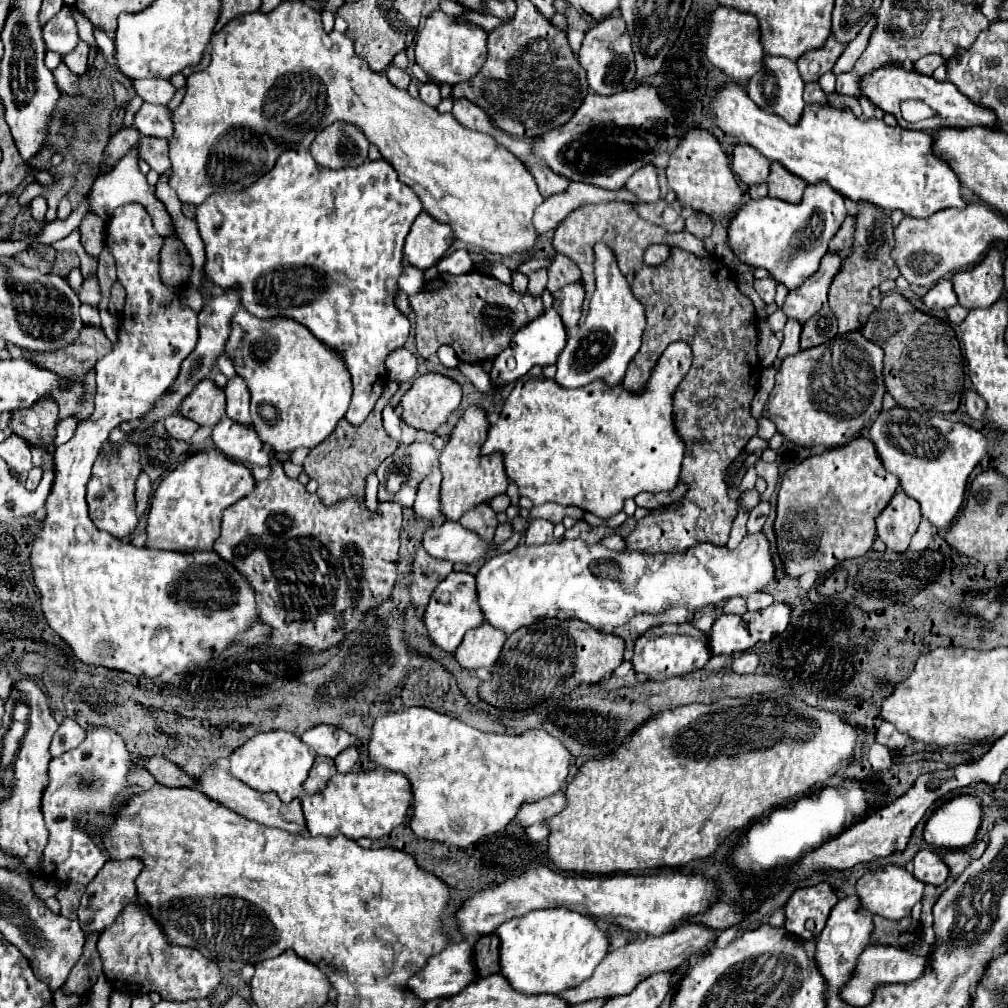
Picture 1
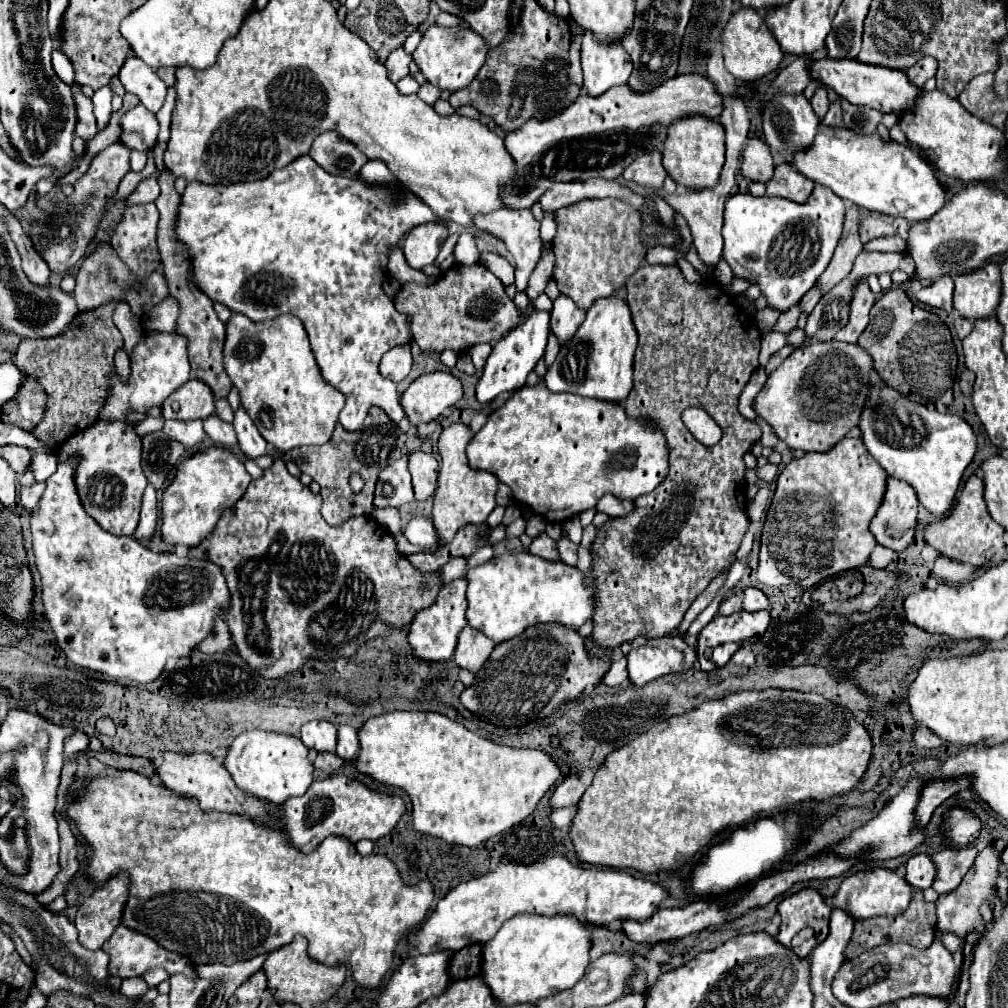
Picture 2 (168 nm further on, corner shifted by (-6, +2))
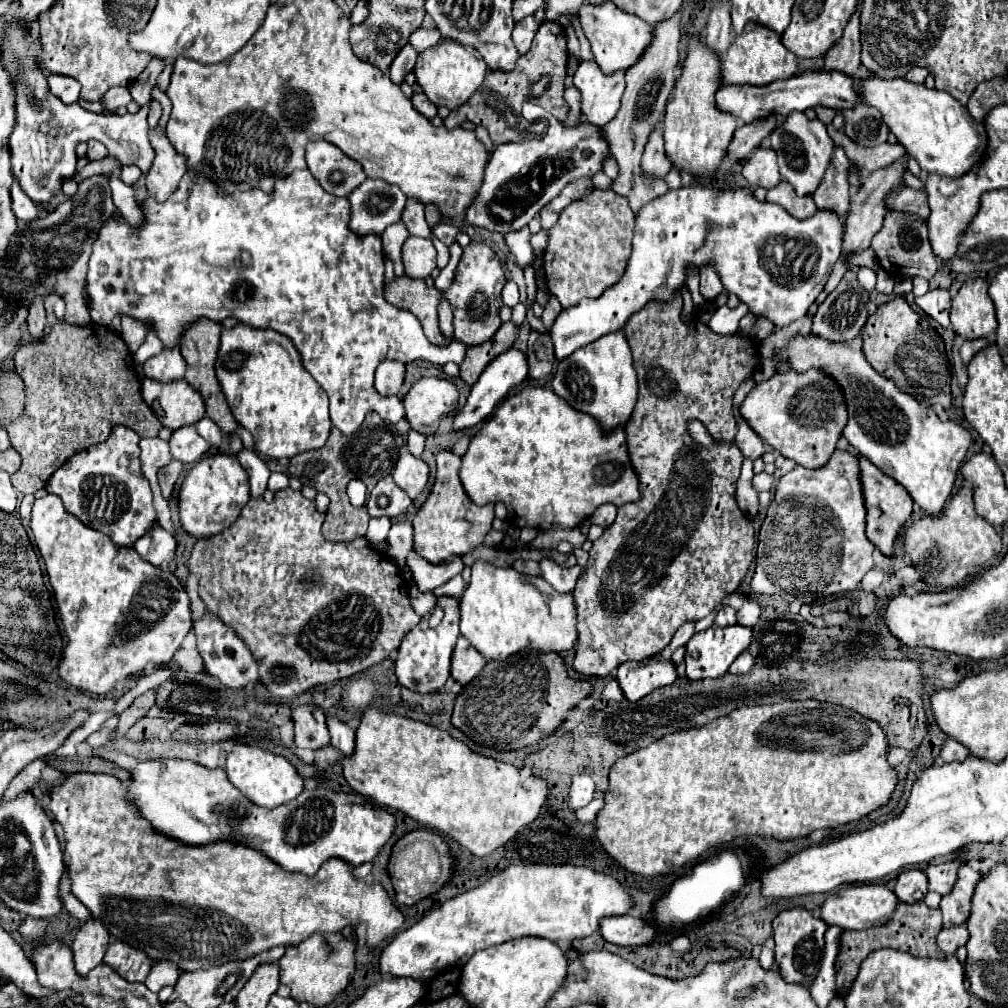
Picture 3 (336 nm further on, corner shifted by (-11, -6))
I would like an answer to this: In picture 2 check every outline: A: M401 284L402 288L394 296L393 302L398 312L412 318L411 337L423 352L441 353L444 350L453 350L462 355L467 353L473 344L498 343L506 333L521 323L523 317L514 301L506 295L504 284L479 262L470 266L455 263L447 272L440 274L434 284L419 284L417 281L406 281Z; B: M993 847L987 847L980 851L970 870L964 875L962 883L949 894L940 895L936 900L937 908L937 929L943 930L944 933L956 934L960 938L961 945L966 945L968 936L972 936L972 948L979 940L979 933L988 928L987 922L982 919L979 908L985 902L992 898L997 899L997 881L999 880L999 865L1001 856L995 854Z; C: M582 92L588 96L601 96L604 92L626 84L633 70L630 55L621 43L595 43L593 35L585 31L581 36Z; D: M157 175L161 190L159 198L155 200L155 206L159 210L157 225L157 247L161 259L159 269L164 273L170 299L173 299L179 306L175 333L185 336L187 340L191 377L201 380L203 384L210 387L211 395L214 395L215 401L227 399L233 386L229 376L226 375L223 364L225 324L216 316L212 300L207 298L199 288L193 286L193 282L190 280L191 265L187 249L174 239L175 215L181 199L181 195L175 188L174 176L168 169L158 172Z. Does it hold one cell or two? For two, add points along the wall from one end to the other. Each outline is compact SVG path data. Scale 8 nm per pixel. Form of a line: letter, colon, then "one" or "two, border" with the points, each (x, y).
A: one
B: one
C: one
D: one

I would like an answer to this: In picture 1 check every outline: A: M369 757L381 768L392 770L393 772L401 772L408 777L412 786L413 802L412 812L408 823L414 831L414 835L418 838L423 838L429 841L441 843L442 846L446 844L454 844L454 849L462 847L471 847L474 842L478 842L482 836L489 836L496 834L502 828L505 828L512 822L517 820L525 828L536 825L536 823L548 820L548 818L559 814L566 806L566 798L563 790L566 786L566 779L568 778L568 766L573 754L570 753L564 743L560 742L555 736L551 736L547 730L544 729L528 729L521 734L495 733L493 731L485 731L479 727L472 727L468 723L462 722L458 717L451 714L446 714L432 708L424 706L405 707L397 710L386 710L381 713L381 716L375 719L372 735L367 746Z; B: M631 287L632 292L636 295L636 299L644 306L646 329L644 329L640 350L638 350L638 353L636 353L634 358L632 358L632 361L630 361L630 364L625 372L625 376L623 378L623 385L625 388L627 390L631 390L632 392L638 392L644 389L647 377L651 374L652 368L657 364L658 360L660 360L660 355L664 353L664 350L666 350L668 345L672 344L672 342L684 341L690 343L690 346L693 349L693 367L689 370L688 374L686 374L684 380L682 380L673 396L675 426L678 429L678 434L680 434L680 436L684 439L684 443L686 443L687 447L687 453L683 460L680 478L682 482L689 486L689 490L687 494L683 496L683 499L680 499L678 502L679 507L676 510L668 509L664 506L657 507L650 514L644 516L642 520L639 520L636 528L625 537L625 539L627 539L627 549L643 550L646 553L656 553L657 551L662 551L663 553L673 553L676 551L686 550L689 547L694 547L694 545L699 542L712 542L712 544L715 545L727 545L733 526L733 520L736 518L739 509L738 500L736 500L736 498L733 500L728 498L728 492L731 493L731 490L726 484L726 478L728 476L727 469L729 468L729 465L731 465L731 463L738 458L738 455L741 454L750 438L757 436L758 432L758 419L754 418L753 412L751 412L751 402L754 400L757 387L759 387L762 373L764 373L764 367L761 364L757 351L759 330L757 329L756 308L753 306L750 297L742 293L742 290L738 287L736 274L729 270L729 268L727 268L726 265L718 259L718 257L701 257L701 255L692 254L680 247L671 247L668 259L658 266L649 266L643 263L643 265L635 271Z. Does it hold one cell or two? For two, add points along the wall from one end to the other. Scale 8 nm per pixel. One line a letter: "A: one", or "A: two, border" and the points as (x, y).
A: two, border (562, 791), (560, 790), (533, 801), (524, 801), (516, 811), (515, 818)
B: one

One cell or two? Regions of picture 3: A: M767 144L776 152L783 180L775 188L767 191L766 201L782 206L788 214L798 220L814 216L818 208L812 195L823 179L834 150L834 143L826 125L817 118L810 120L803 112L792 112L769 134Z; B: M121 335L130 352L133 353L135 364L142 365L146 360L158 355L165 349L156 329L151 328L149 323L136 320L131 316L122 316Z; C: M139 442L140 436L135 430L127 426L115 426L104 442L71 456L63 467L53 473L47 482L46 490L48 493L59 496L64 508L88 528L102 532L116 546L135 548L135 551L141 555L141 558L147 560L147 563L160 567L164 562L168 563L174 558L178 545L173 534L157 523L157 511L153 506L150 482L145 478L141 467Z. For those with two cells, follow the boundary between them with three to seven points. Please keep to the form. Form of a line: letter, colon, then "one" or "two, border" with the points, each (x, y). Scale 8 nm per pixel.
A: two, border (783, 180), (800, 195), (811, 195)
B: two, border (151, 328), (142, 341), (133, 353)
C: two, border (156, 521), (144, 534), (132, 547)

